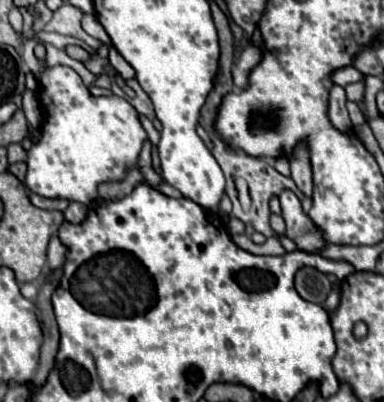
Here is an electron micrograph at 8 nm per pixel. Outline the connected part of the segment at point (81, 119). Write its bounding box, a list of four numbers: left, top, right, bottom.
[27,66,145,204]

